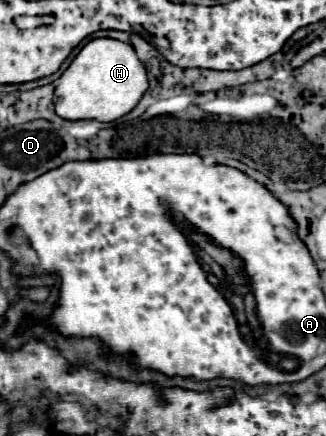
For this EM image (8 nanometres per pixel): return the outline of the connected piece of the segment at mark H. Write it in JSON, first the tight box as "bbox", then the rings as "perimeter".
{"bbox":[54,39,146,121],"perimeter":[[[92,39],[56,81],[54,107],[56,115],[68,121],[116,121],[136,107],[146,89],[146,69],[128,43],[116,39]]]}

